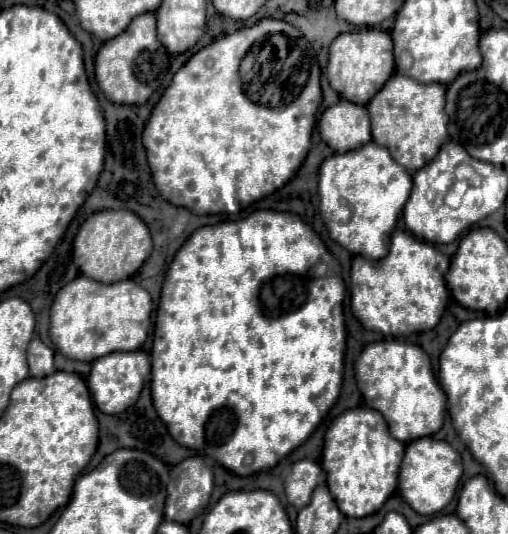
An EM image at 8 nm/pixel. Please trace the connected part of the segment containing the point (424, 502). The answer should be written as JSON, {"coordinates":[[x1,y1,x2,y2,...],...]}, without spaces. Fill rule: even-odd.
{"coordinates":[[433,437,415,439,407,445,403,463,399,467,399,493,401,497,423,515,433,515,441,511,455,495,455,489,459,485,463,473,461,455,445,441,437,441]]}

